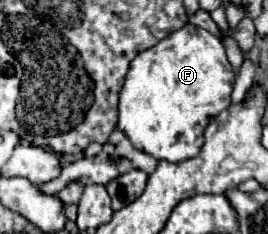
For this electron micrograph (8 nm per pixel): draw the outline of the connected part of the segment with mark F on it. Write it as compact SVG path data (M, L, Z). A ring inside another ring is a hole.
M187 23L131 61L119 97L117 127L143 153L171 163L191 159L203 145L207 121L231 105L233 85L235 71L219 37Z

